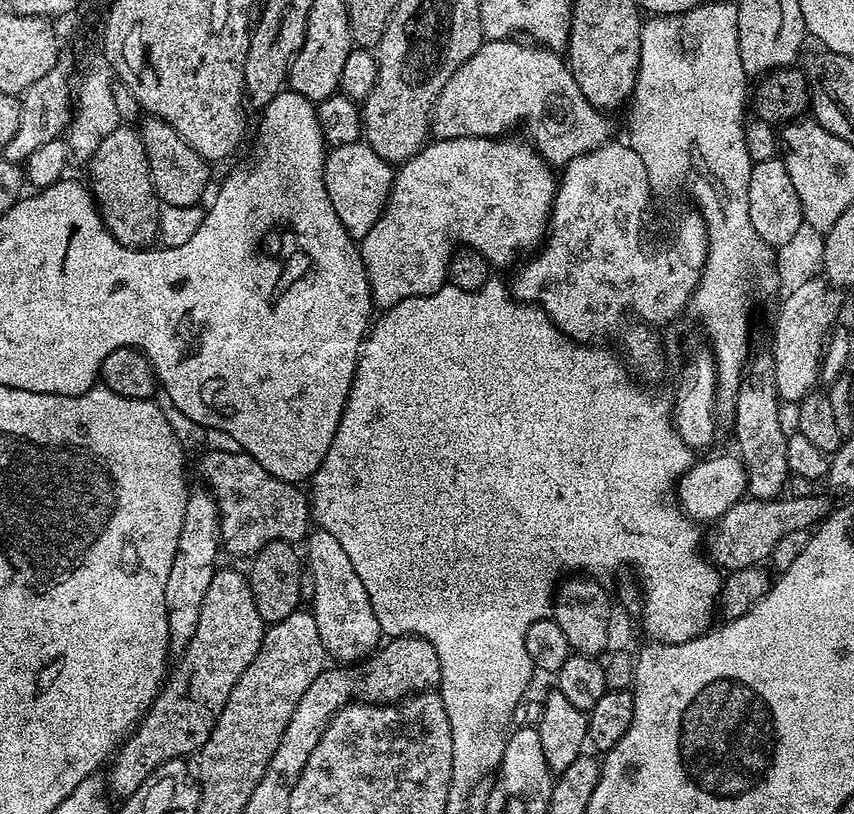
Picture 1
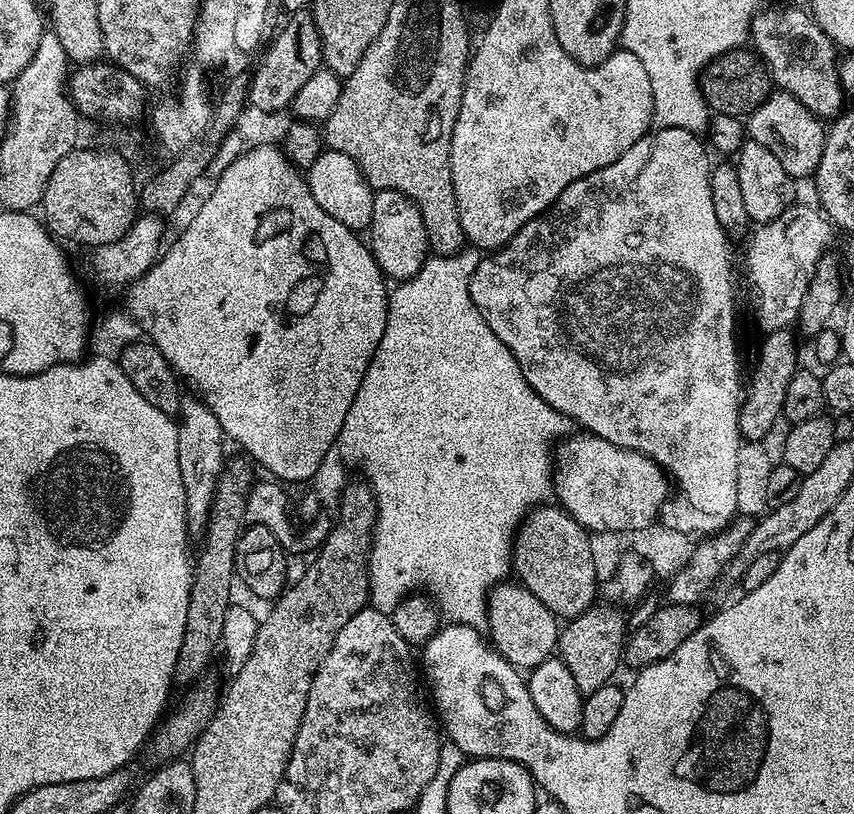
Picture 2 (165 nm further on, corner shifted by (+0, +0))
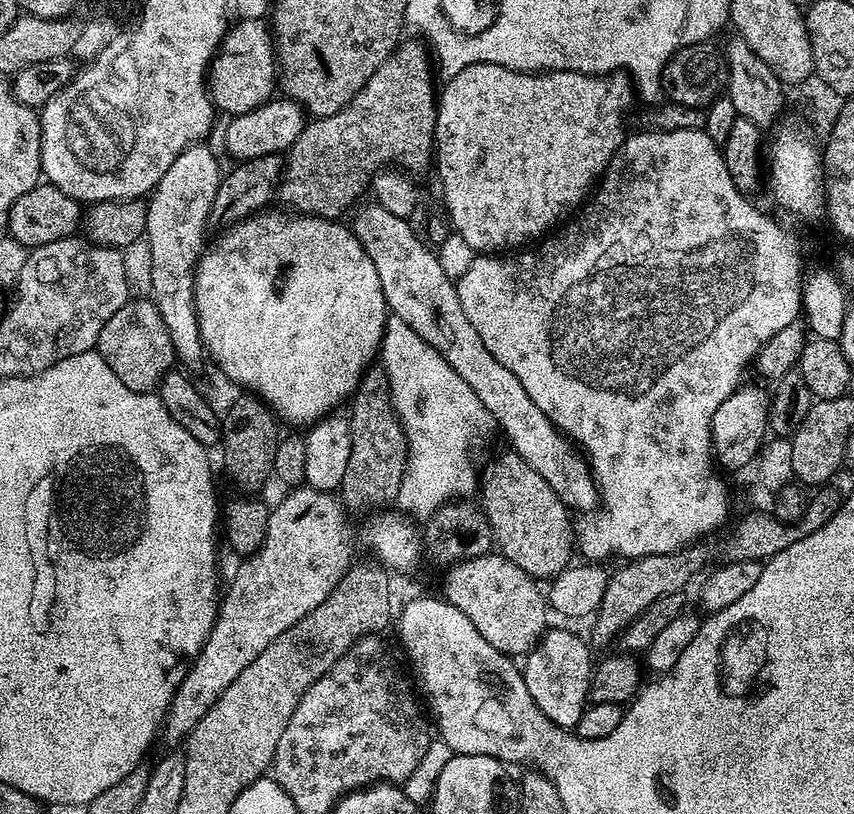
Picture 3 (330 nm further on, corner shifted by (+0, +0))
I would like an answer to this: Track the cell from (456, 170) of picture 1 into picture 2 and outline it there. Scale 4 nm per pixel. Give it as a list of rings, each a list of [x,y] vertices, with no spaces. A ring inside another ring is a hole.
[[[394,190],[376,192],[370,235],[372,235],[372,240],[370,239],[372,257],[389,281],[411,280],[430,255],[426,226],[422,226],[422,214],[418,206],[400,192]]]

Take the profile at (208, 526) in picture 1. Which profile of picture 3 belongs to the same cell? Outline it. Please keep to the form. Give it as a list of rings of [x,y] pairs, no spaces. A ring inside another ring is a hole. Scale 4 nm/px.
[[[195,143],[178,154],[174,164],[162,175],[162,178],[152,189],[150,199],[147,201],[148,214],[146,216],[146,237],[152,241],[155,253],[155,275],[150,282],[150,299],[156,309],[162,314],[170,340],[176,351],[177,361],[185,369],[196,368],[206,358],[204,343],[200,340],[200,324],[196,319],[196,270],[200,263],[202,253],[206,248],[204,232],[208,228],[208,215],[214,206],[214,194],[218,194],[218,186],[222,179],[220,164],[216,156],[203,143]]]

